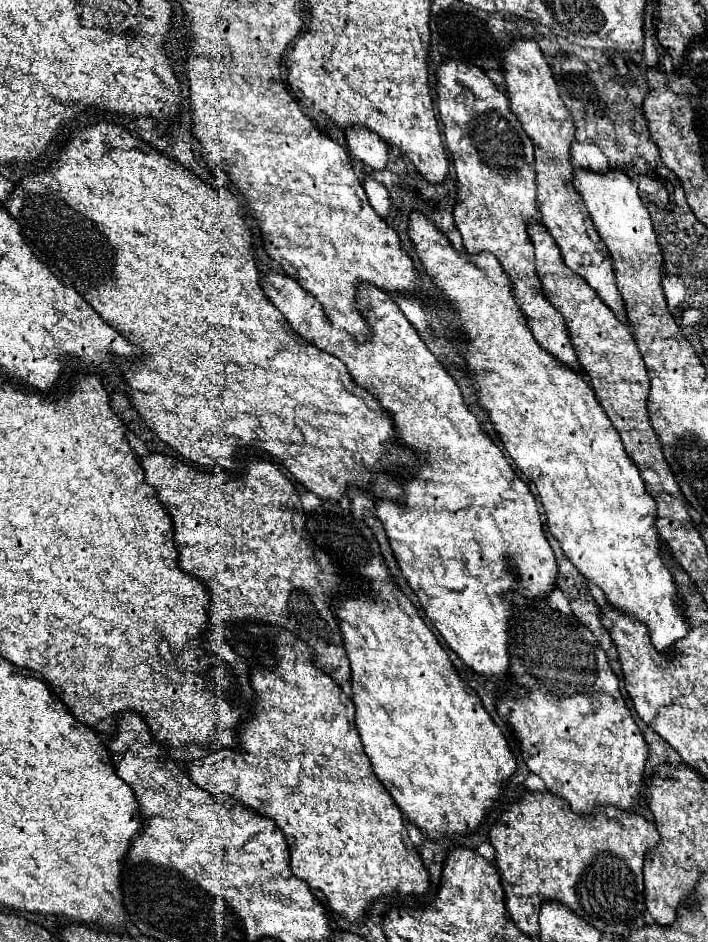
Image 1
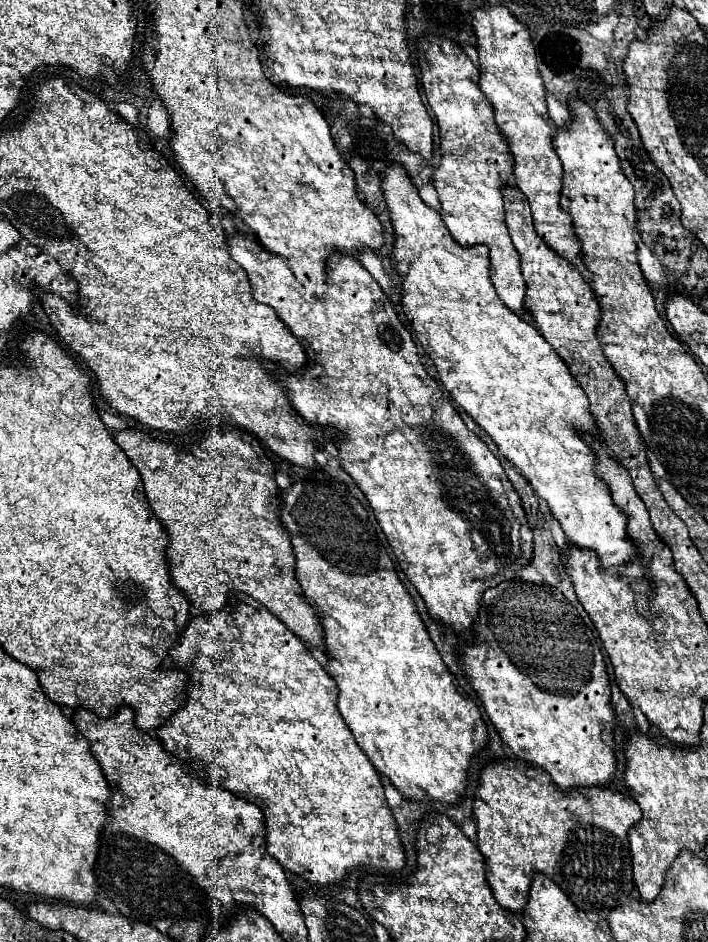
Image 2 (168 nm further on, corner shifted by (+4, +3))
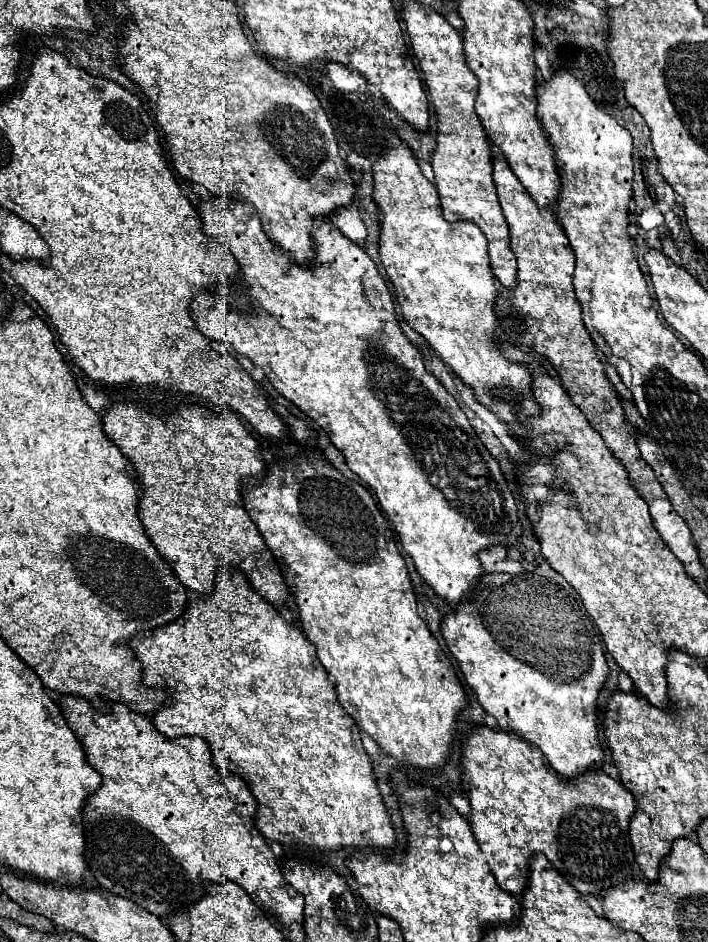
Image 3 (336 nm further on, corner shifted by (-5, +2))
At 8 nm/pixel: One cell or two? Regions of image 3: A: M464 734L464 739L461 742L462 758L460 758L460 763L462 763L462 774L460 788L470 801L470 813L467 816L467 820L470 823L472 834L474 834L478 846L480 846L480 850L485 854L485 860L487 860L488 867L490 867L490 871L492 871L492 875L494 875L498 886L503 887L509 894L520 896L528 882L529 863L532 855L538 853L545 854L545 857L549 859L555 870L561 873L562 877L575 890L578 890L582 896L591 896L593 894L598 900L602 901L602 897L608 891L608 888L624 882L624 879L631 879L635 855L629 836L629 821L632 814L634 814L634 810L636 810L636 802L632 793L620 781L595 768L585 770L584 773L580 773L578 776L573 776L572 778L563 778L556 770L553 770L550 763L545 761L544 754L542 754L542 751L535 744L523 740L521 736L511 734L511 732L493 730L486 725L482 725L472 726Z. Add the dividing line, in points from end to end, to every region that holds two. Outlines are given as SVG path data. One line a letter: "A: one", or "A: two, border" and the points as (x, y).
A: one

